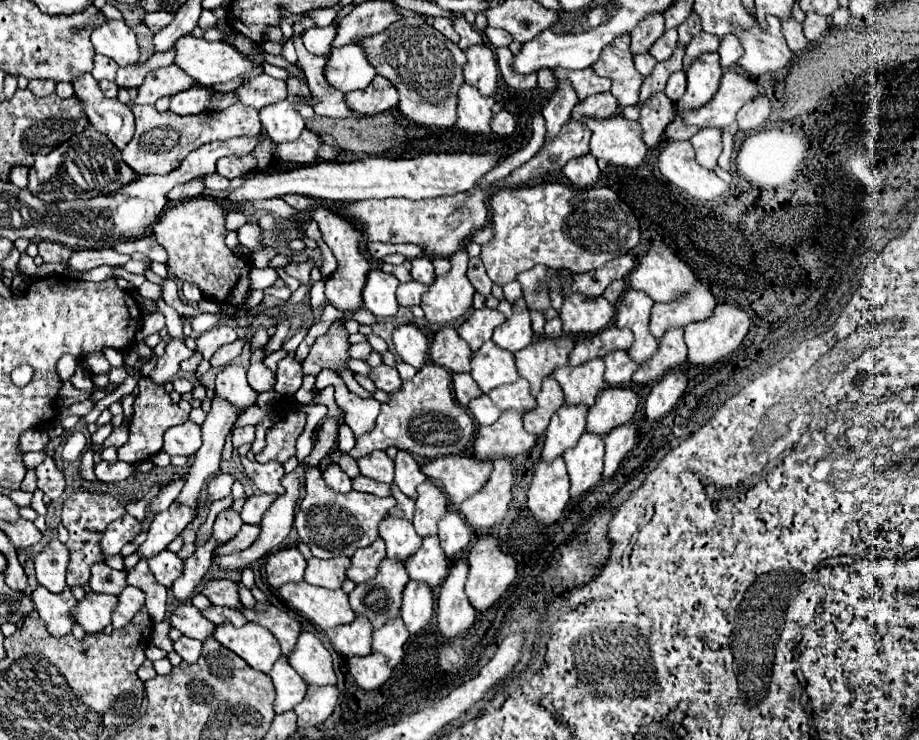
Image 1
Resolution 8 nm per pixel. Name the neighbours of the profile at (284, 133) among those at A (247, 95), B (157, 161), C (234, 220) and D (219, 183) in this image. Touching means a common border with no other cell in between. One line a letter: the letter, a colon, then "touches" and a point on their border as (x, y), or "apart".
A: touches (272, 103)
B: touches (259, 119)
C: apart
D: apart

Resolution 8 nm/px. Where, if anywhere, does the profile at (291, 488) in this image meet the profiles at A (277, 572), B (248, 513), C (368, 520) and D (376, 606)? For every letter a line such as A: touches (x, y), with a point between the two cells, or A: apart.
A: touches (271, 553)
B: touches (268, 510)
C: touches (304, 474)
D: apart

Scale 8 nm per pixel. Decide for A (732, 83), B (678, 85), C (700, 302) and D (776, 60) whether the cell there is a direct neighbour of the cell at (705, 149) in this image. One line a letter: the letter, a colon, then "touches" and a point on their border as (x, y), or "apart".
A: touches (712, 127)
B: apart
C: apart
D: apart

